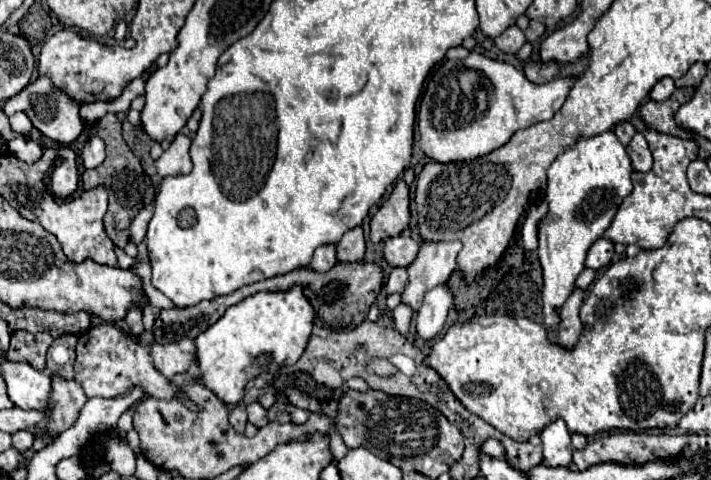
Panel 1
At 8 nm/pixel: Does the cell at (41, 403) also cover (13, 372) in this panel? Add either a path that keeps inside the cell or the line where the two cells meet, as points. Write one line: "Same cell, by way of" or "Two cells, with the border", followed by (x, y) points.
Same cell, by way of (40, 405), (17, 385)

